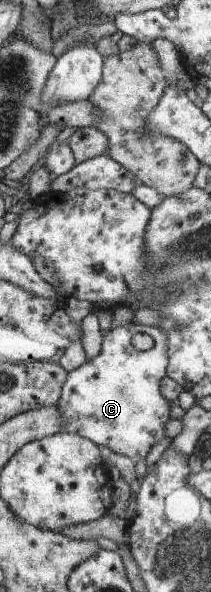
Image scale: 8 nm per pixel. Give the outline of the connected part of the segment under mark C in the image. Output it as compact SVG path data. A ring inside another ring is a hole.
M129 323L105 332L100 353L91 361L85 361L83 366L68 373L64 382L57 404L64 418L63 431L80 434L99 446L103 444L114 453L129 456L134 462L145 460L149 450L174 431L177 424L178 412L175 405L168 401L160 391L161 381L167 374L167 341L167 335L159 327L151 325ZM137 332L149 334L154 340L153 348L145 352L135 350L131 344L131 338Z

